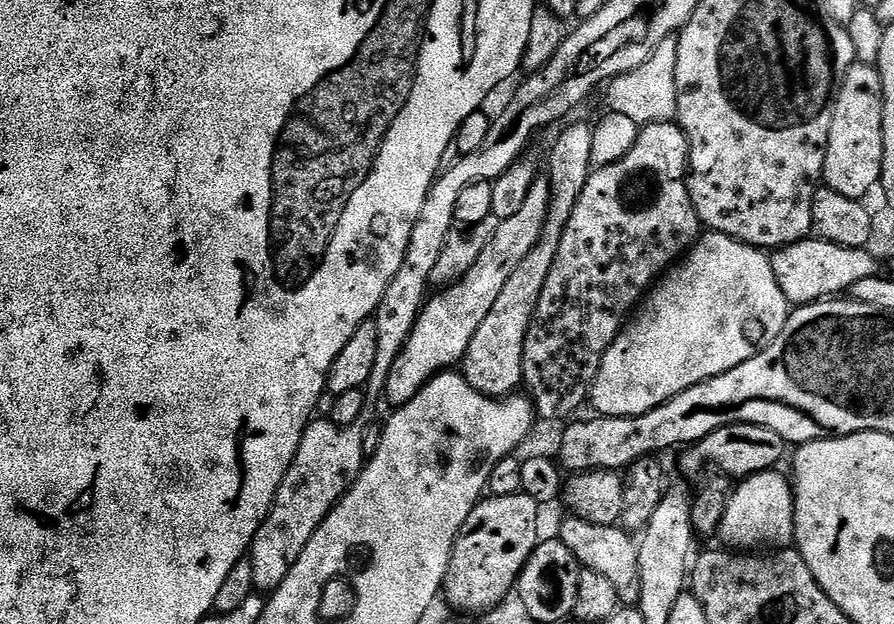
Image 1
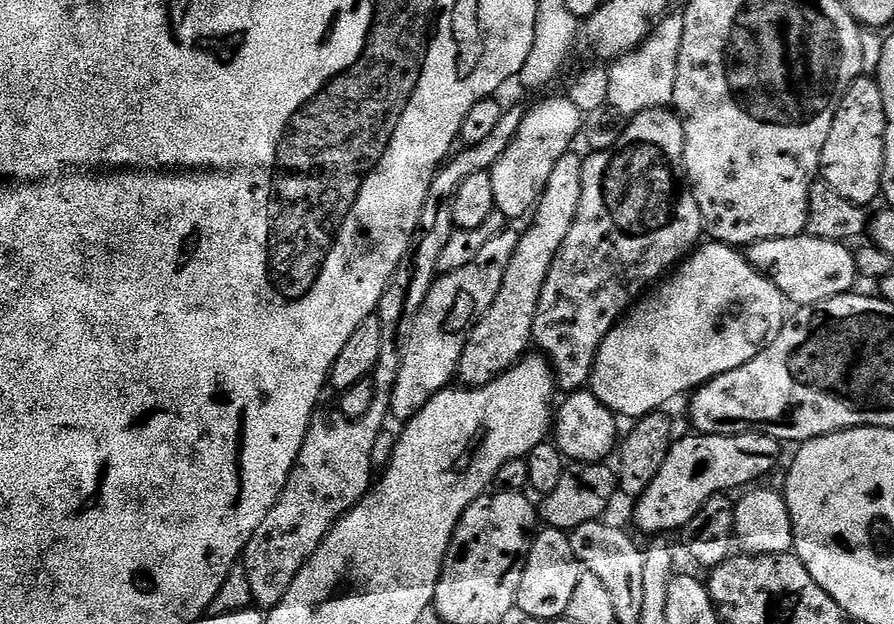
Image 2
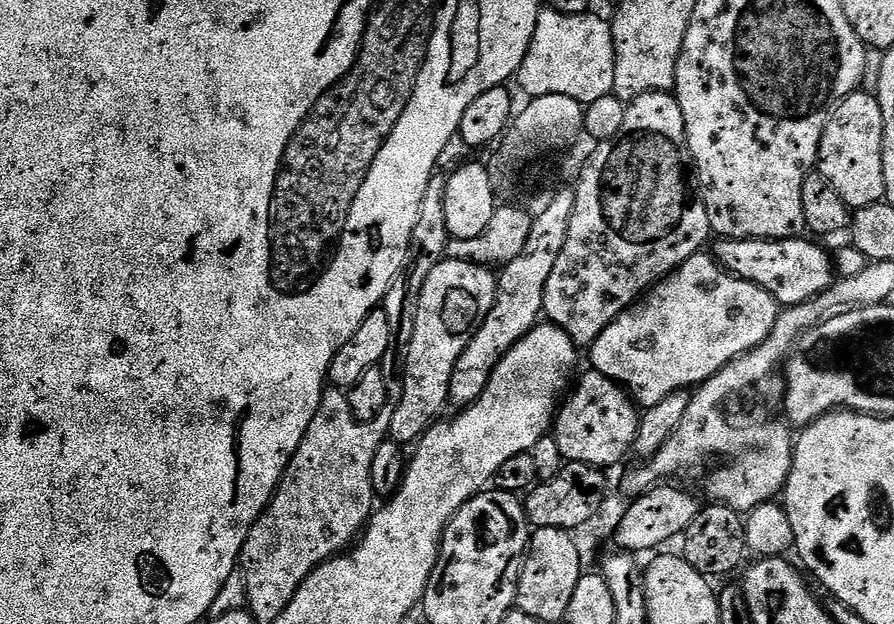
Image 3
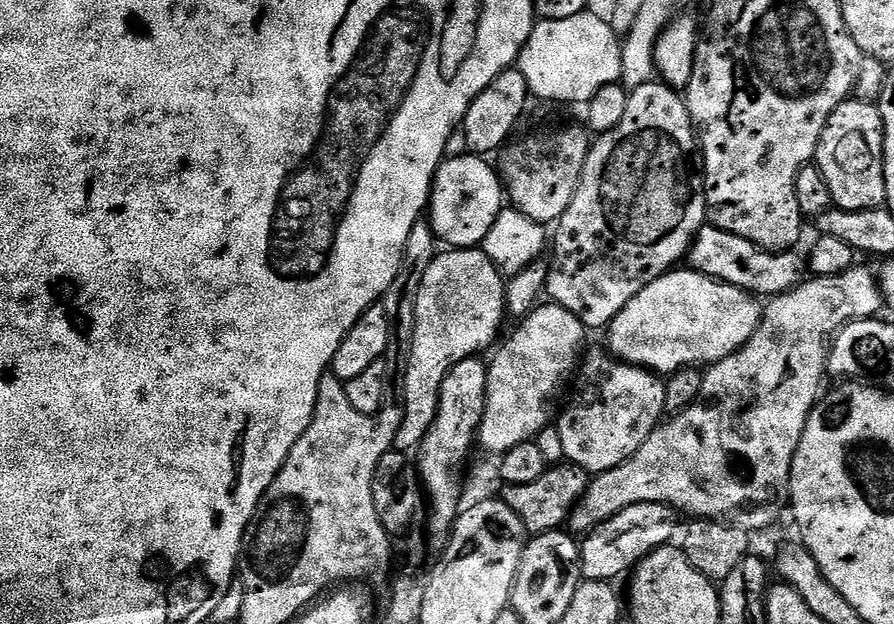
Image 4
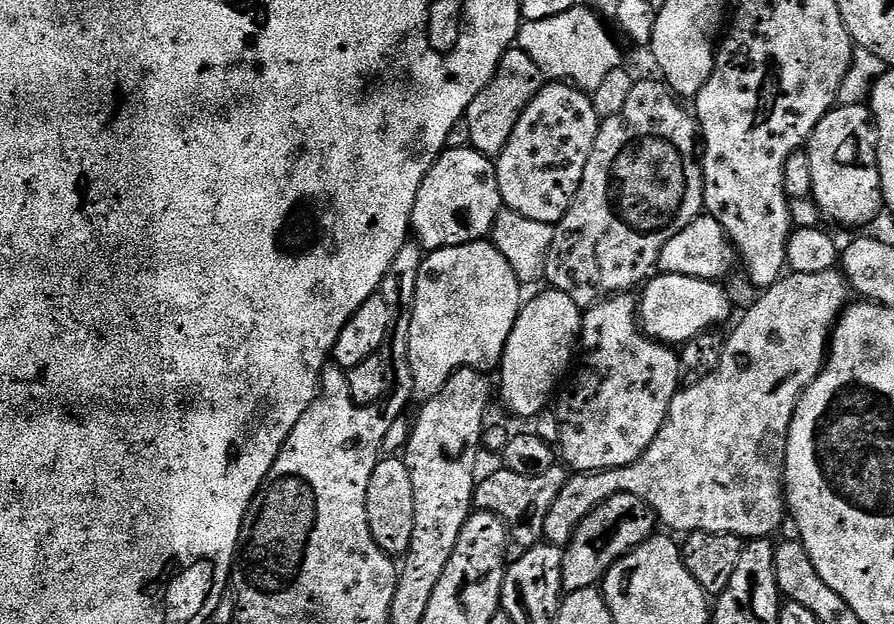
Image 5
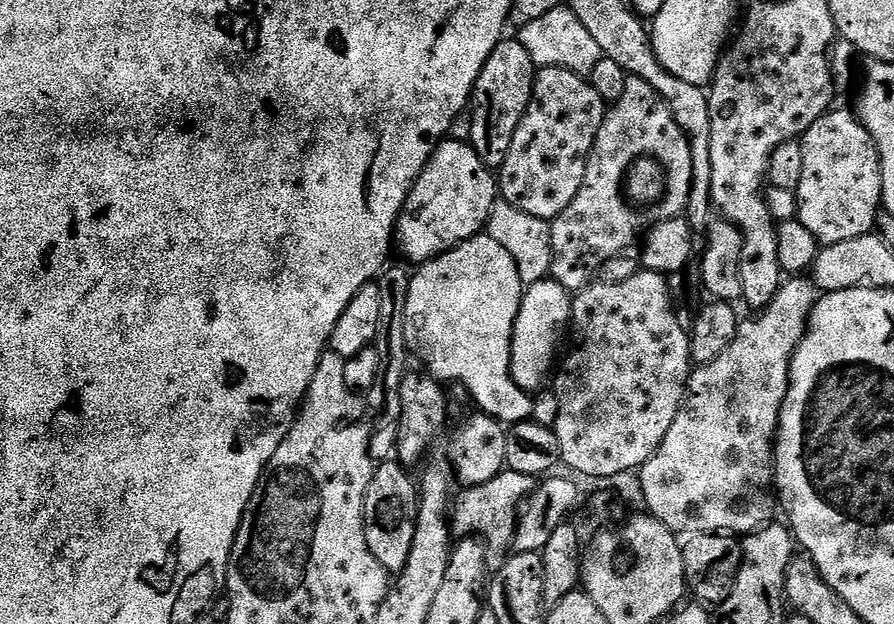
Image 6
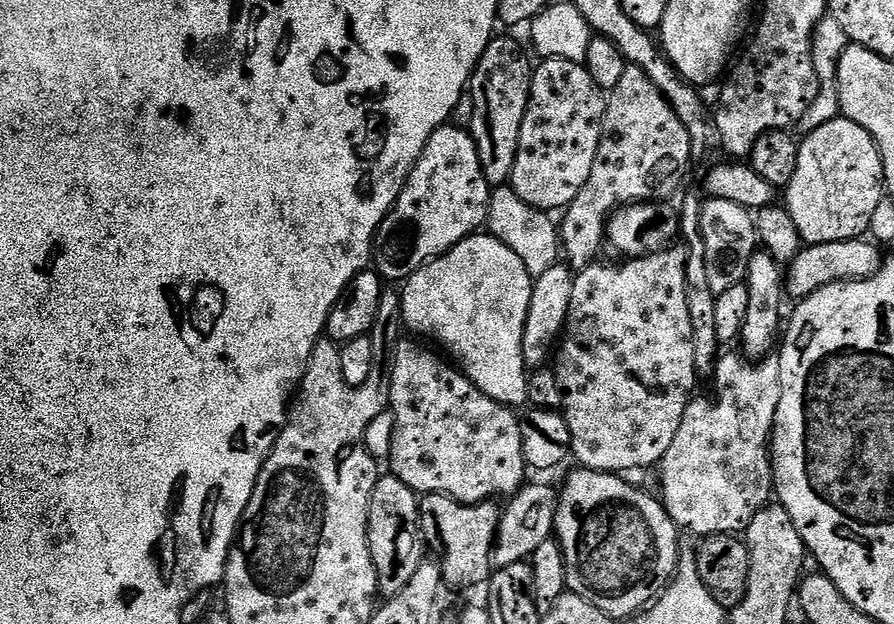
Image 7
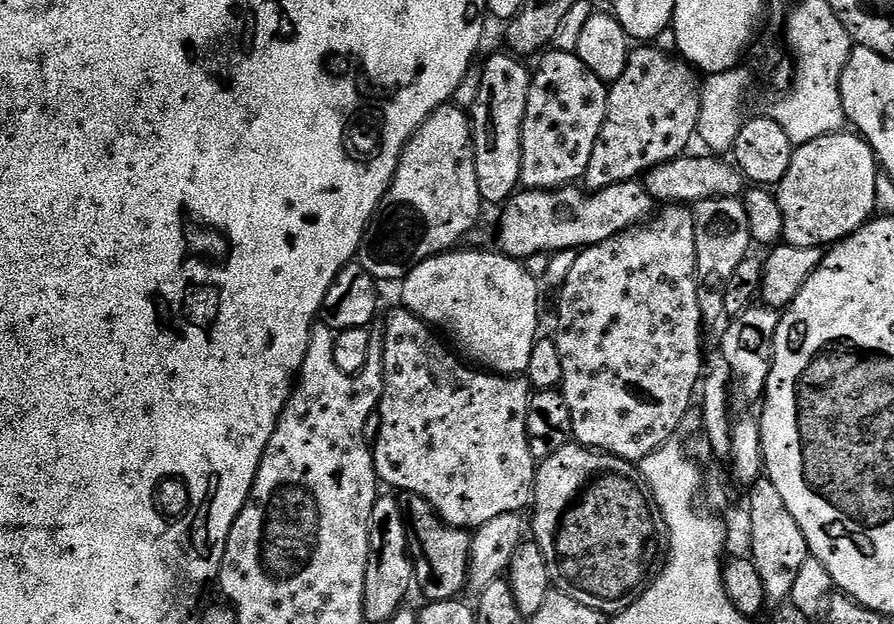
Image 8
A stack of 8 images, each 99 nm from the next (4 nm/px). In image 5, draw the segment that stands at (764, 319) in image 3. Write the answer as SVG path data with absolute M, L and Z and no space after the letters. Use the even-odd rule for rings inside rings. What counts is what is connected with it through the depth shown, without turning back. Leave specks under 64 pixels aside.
M656 274L643 285L644 293L638 296L638 323L649 340L659 340L661 344L679 346L698 334L715 329L731 312L734 305L727 291L719 283L698 278L686 278L682 274Z

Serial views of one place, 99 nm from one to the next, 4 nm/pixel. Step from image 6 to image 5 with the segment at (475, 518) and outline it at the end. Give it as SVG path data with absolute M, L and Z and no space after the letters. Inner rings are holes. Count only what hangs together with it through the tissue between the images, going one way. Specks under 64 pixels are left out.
M558 462L550 470L537 476L514 474L514 470L500 466L497 472L481 479L476 485L475 507L481 512L492 512L502 518L510 529L510 543L506 553L509 561L522 558L527 548L533 548L544 540L546 514L550 514L550 506L554 506L554 498L562 494L562 486L566 486L570 472L563 463ZM528 516L528 524L520 524Z

